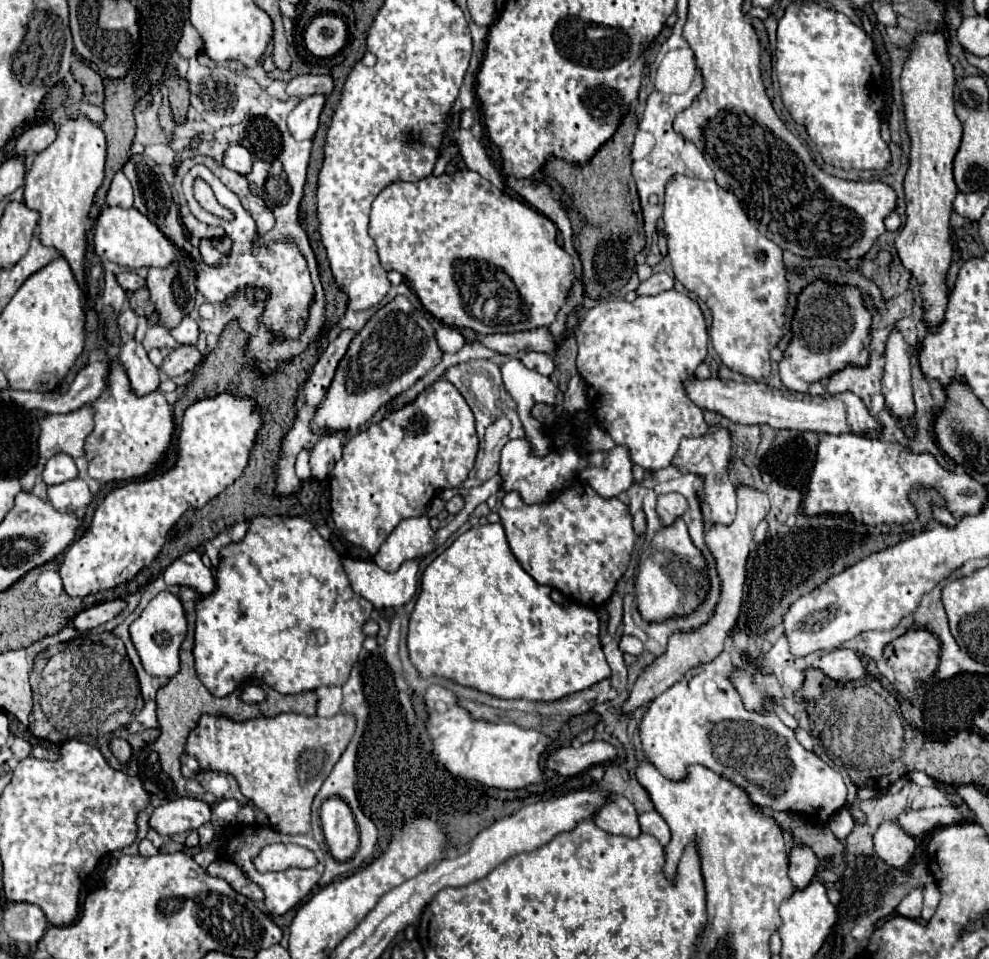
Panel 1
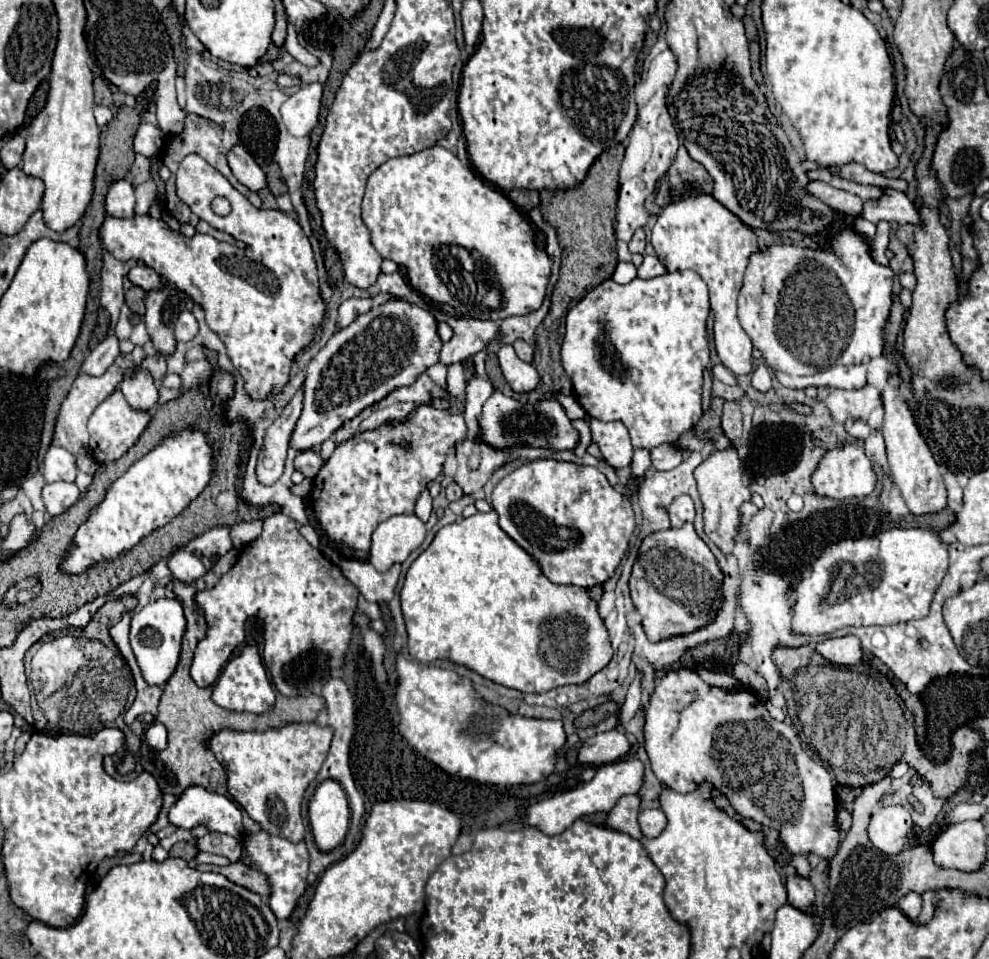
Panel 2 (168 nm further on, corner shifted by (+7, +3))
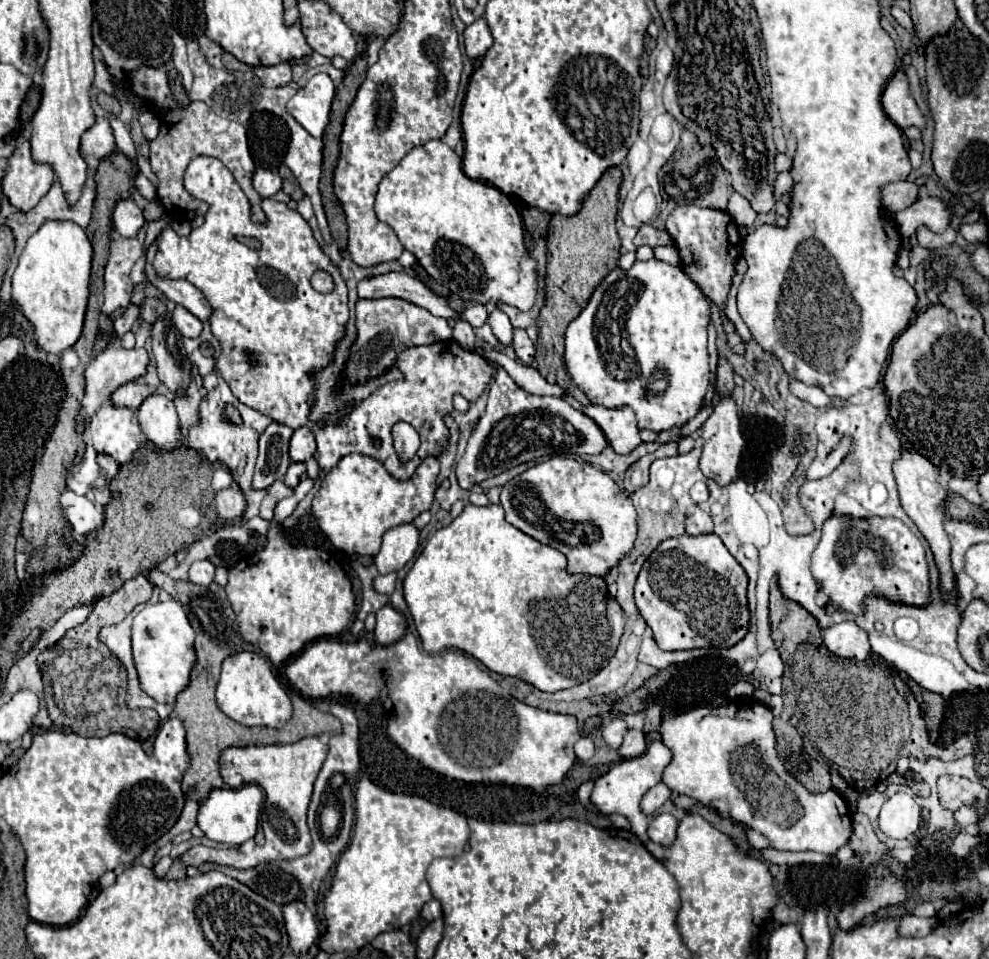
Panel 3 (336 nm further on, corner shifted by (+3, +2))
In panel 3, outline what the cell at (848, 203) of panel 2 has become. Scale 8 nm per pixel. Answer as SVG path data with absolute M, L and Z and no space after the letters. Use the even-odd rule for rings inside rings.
M777 173L777 179L775 179L773 185L775 185L773 193L775 193L777 197L781 197L783 193L789 193L789 191L791 191L791 187L793 187L793 179L791 179L789 173Z

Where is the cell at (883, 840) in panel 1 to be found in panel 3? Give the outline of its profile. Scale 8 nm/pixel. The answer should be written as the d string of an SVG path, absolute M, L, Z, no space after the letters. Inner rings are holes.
M895 793L891 795L879 815L879 827L887 837L905 839L919 829L921 823L921 807L911 793Z

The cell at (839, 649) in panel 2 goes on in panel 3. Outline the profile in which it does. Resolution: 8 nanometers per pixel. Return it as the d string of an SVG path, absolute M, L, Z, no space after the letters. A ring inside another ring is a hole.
M841 621L823 631L823 641L831 653L845 659L863 661L869 655L867 633L855 621Z

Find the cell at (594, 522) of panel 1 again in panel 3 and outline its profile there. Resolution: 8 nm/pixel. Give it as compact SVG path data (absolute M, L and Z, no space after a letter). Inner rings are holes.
M551 457L507 481L501 491L501 505L511 525L567 555L567 571L571 573L605 575L621 561L625 551L631 551L637 537L637 513L625 493L619 491L605 471L571 457Z

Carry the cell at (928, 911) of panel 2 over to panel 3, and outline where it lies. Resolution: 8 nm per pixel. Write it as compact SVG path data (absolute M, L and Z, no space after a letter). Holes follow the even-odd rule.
M907 915L905 917L905 927L907 929L899 929L899 935L901 937L923 937L923 935L929 935L937 925L937 917L931 917L931 919L921 919L921 917L915 917L915 915Z

